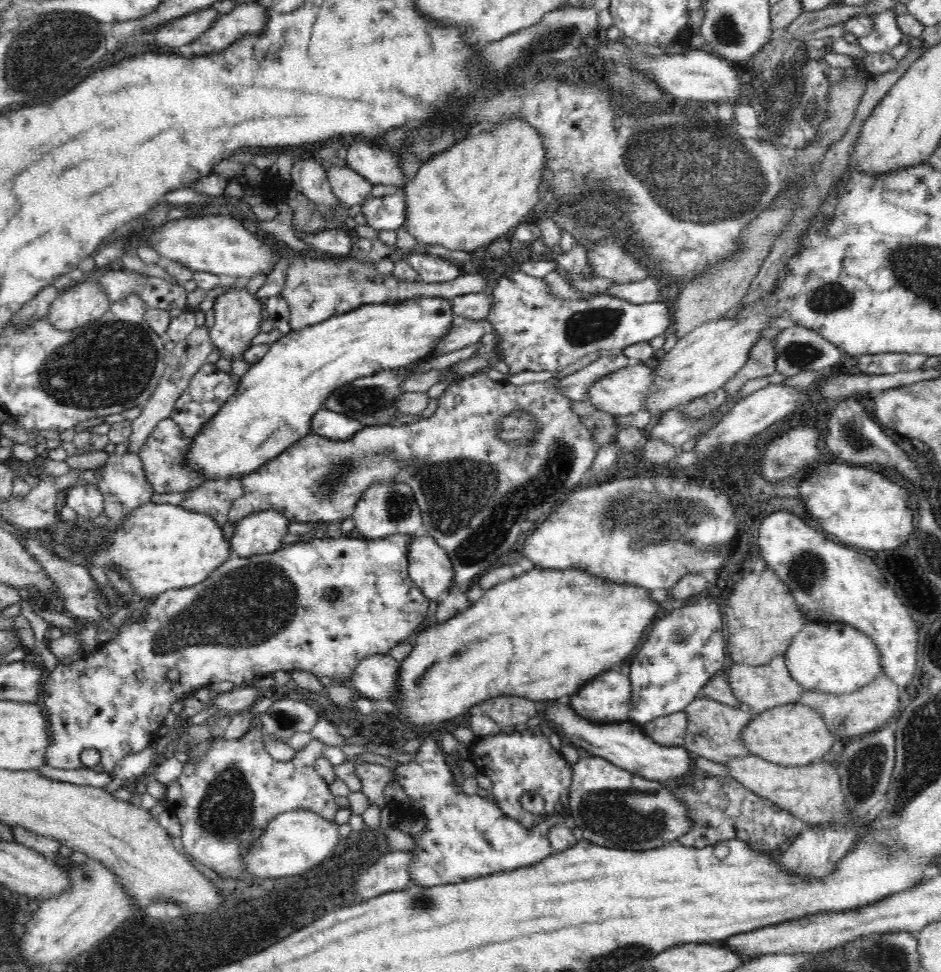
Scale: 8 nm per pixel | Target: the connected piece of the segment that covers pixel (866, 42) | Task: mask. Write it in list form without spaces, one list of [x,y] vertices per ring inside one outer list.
[[[894,8],[892,10],[882,10],[880,14],[872,14],[872,30],[870,34],[864,37],[858,37],[857,43],[866,51],[866,53],[888,53],[892,49],[901,44],[903,34],[898,25],[896,25],[896,14]]]

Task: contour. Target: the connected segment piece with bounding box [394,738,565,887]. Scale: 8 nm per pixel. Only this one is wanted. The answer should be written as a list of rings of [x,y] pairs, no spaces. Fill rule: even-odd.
[[[426,738],[417,750],[414,761],[402,763],[394,769],[394,773],[396,775],[394,780],[399,782],[406,796],[410,798],[408,805],[395,802],[397,805],[394,810],[395,817],[397,818],[401,813],[406,813],[409,818],[422,816],[426,820],[420,835],[412,836],[413,846],[409,850],[413,856],[412,864],[410,864],[412,885],[441,886],[481,878],[490,874],[510,872],[537,864],[554,852],[549,841],[549,828],[555,824],[564,823],[564,815],[546,813],[543,797],[539,798],[539,794],[536,792],[526,792],[526,794],[522,794],[520,803],[522,803],[524,810],[535,814],[539,819],[536,826],[529,828],[522,826],[513,818],[508,818],[492,799],[479,796],[477,793],[472,795],[463,793],[462,788],[458,787],[454,779],[454,774],[450,771],[450,766],[446,765],[444,750],[436,744],[434,738]]]

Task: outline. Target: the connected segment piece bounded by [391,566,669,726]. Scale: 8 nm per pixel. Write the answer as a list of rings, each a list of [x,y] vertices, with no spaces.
[[[535,566],[528,572],[514,576],[506,582],[498,583],[496,586],[489,588],[479,600],[471,603],[466,610],[462,610],[454,618],[450,618],[446,622],[436,623],[419,633],[410,656],[406,656],[406,660],[402,660],[398,676],[398,700],[394,702],[396,709],[392,710],[391,716],[398,720],[408,720],[416,726],[424,726],[426,724],[438,724],[438,722],[452,720],[452,718],[462,716],[462,714],[468,714],[468,710],[479,704],[479,702],[485,701],[484,698],[514,694],[539,703],[553,701],[554,699],[561,701],[569,699],[571,695],[576,694],[580,688],[583,688],[588,680],[596,678],[598,674],[610,670],[616,664],[622,664],[636,650],[636,646],[638,646],[642,634],[646,632],[648,624],[652,624],[668,608],[652,600],[650,591],[642,587],[626,585],[626,583],[620,584],[602,577],[594,577],[594,575],[590,575],[582,569],[556,570]]]

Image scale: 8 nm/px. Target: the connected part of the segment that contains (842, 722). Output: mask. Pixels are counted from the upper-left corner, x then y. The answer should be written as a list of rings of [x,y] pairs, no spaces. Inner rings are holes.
[[[880,674],[879,678],[869,686],[852,694],[830,694],[820,691],[803,691],[798,702],[809,706],[821,714],[827,727],[834,734],[848,736],[848,739],[862,738],[862,736],[876,731],[888,724],[888,718],[894,716],[900,702],[900,690],[897,685]]]

